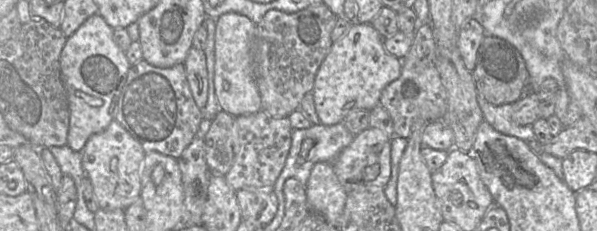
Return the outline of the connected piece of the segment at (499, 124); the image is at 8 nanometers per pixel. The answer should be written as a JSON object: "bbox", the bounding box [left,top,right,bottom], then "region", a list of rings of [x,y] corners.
{"bbox":[478,96,535,141],"region":[[[480,96],[478,103],[483,113],[484,121],[488,122],[496,131],[525,141],[535,140],[531,125],[521,126],[513,122],[511,118],[512,104],[494,105]]]}

